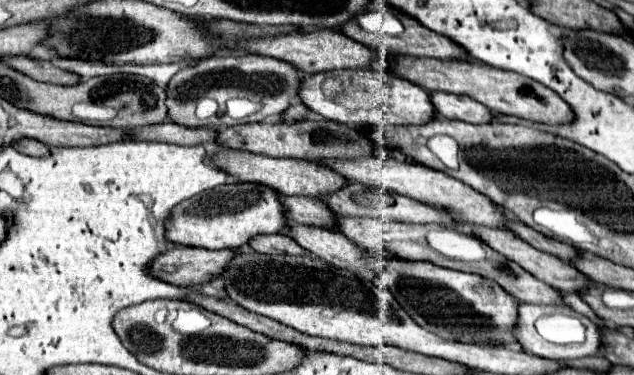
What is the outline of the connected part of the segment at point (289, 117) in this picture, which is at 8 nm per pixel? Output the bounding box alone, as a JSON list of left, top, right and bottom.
[280,103,308,123]

